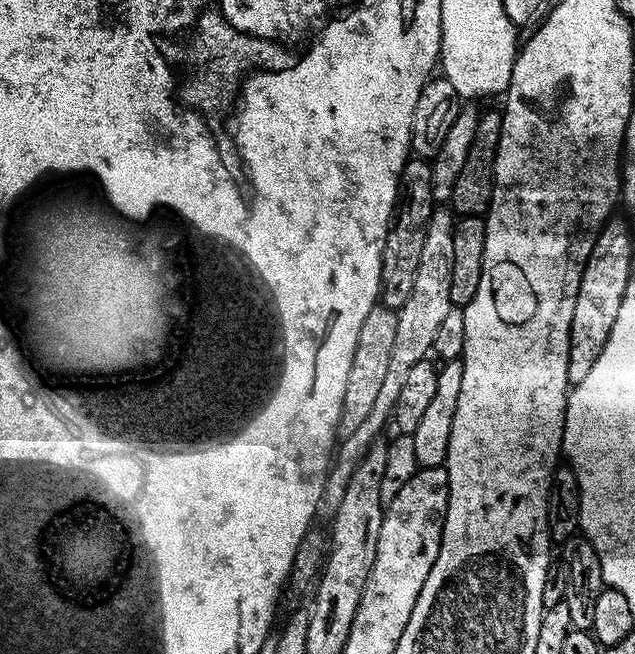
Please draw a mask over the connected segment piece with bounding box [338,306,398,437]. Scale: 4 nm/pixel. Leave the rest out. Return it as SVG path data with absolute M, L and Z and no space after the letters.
M377 306L366 314L362 322L362 330L358 330L358 346L354 350L354 362L350 362L350 378L346 382L346 398L342 398L342 414L340 415L341 437L354 434L358 425L370 415L374 401L386 378L386 370L390 370L390 350L394 350L398 318L391 308Z

